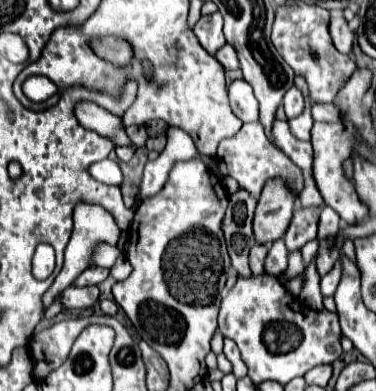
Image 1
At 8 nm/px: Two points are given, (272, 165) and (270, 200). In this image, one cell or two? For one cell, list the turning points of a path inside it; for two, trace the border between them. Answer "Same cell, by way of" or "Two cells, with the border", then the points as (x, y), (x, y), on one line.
Two cells, with the border (258, 198), (261, 196), (264, 186), (270, 181), (282, 181), (283, 185), (286, 186), (286, 190), (290, 190), (297, 197)

